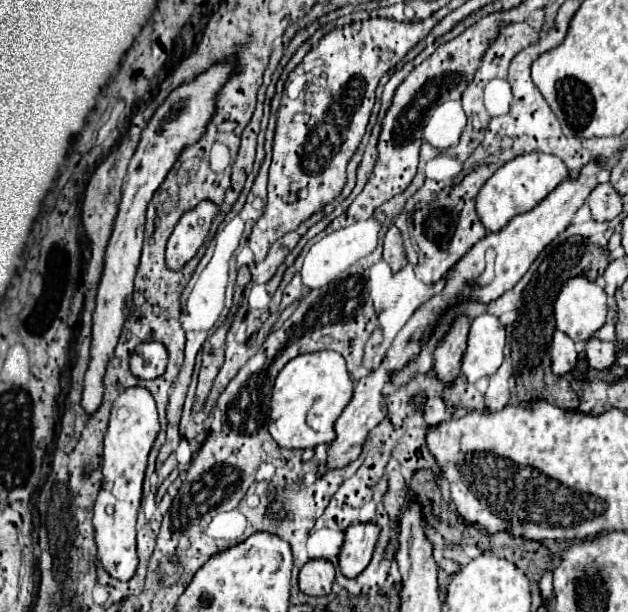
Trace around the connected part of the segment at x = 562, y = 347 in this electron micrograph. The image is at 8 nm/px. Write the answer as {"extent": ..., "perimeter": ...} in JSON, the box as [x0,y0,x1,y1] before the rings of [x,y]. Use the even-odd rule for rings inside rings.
{"extent":[552,330,578,376],"perimeter":[[[560,330],[554,332],[554,340],[552,340],[552,370],[558,376],[568,374],[570,370],[576,368],[578,362],[578,352],[574,348],[574,342]]]}

